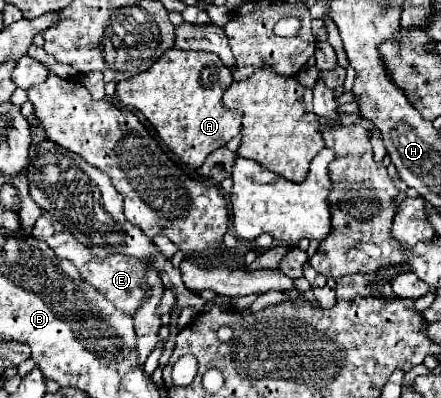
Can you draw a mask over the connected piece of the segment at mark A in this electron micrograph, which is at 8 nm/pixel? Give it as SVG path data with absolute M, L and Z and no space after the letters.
M166 50L150 70L116 84L116 96L122 104L138 108L156 128L164 144L192 168L200 168L210 152L224 146L238 134L242 116L222 104L224 90L232 84L232 72L210 52Z

